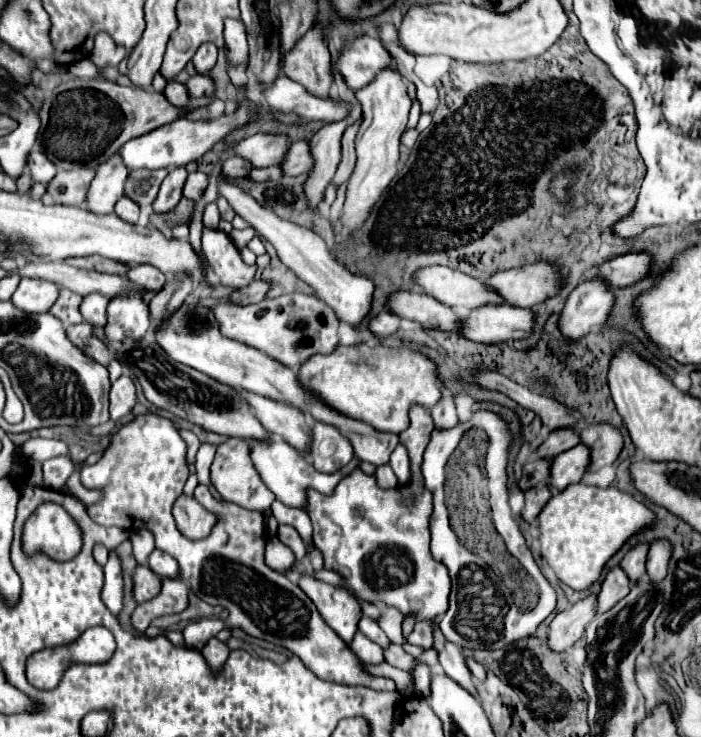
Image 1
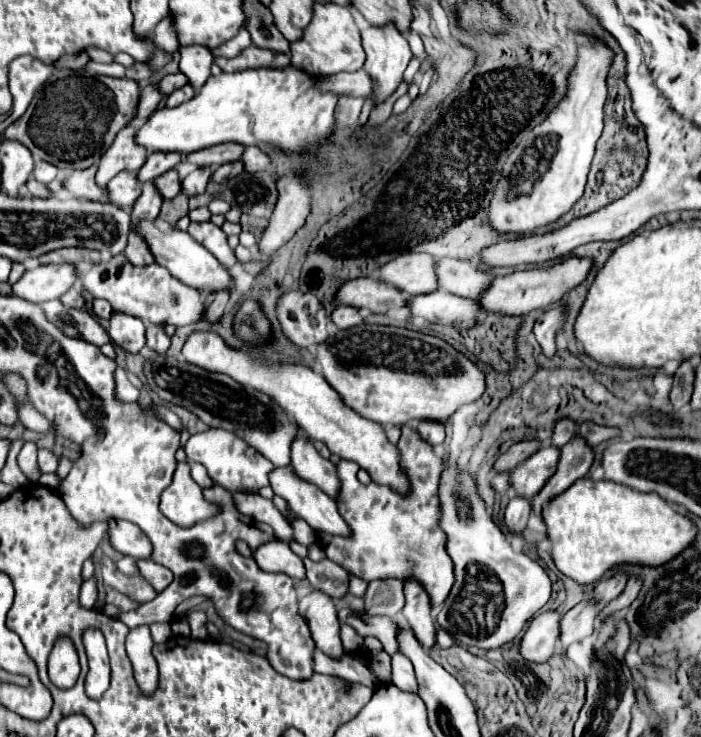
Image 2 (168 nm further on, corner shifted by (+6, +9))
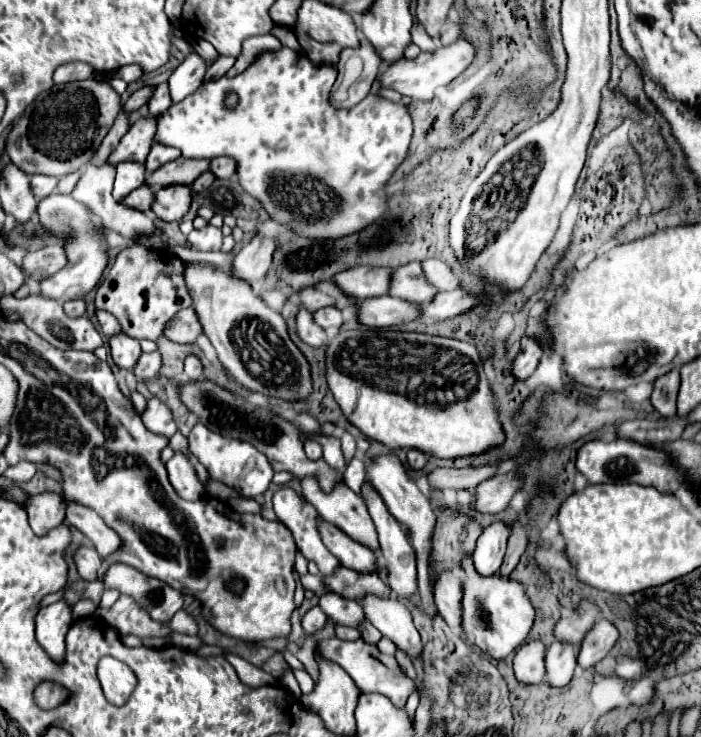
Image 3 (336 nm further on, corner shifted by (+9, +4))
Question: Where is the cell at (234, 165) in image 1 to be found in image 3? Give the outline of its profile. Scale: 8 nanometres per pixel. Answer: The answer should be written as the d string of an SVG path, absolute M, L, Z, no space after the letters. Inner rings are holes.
M184 184L166 186L166 188L156 190L152 212L156 214L158 220L164 220L164 222L176 220L178 222L188 212L190 200L192 200L190 186L184 186Z

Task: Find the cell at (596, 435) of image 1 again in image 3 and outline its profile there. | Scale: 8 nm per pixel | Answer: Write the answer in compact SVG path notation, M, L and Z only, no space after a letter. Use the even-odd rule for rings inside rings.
M518 522L514 528L512 528L512 534L508 538L508 548L506 548L506 556L504 556L504 562L502 566L498 568L498 576L510 576L510 572L514 570L514 566L518 564L520 556L524 554L526 550L526 528L522 522Z

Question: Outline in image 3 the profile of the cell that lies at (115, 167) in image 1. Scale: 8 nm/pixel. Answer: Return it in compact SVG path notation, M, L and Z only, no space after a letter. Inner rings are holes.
M152 116L140 118L124 134L118 148L108 156L108 162L110 164L118 164L124 160L144 162L150 152L152 142L154 142L154 134L156 134L156 118L152 118Z

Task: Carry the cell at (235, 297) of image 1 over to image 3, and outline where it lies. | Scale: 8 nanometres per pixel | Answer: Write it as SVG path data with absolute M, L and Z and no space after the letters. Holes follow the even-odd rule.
M186 308L184 312L176 312L170 320L168 328L164 328L164 336L178 344L192 344L202 334L202 326L194 314L194 308Z

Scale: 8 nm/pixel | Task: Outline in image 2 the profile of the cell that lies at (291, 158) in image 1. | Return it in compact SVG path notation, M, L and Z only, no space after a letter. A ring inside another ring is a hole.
M255 145L245 149L243 163L245 163L245 171L247 171L247 173L257 173L257 171L267 169L269 161L271 161L271 159L269 159L269 155L267 155L267 151L265 151L265 149L255 147Z

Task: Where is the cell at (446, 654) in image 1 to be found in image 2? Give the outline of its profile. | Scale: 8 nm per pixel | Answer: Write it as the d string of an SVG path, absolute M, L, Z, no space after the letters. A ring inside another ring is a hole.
M409 579L405 581L405 607L403 607L403 617L407 621L407 625L411 627L411 631L415 633L415 637L419 639L419 643L431 651L431 647L437 643L437 627L431 615L431 603L429 597L425 593L425 589Z

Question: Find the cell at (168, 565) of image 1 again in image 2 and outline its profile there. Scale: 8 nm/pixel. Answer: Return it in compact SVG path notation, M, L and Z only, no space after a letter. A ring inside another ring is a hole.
M109 519L109 539L111 545L123 555L131 555L135 559L151 559L151 541L147 535L143 535L143 531L139 531L139 527L129 521Z

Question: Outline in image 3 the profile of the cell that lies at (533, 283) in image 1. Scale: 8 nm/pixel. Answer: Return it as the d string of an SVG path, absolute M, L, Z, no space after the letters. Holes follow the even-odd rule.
M408 262L392 270L392 286L388 294L412 304L428 304L428 300L436 294L436 288L424 280L418 262Z

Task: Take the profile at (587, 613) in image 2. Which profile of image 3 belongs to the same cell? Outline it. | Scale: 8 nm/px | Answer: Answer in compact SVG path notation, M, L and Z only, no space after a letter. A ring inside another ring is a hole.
M554 640L554 644L546 652L546 682L552 688L566 686L572 680L572 674L576 670L576 658L578 648L572 644L562 644Z

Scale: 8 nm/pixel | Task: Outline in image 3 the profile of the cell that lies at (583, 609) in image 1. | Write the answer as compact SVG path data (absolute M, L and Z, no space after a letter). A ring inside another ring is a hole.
M540 640L526 642L514 656L514 678L520 684L540 684L544 682L544 652L546 646Z

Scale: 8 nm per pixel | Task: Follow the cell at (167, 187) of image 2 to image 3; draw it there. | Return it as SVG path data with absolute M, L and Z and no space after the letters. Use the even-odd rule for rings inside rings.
M142 186L142 188L136 188L136 192L130 192L128 196L124 196L124 202L120 200L120 204L128 204L128 208L136 208L140 212L148 212L152 208L152 198L154 198L154 192L150 186Z

